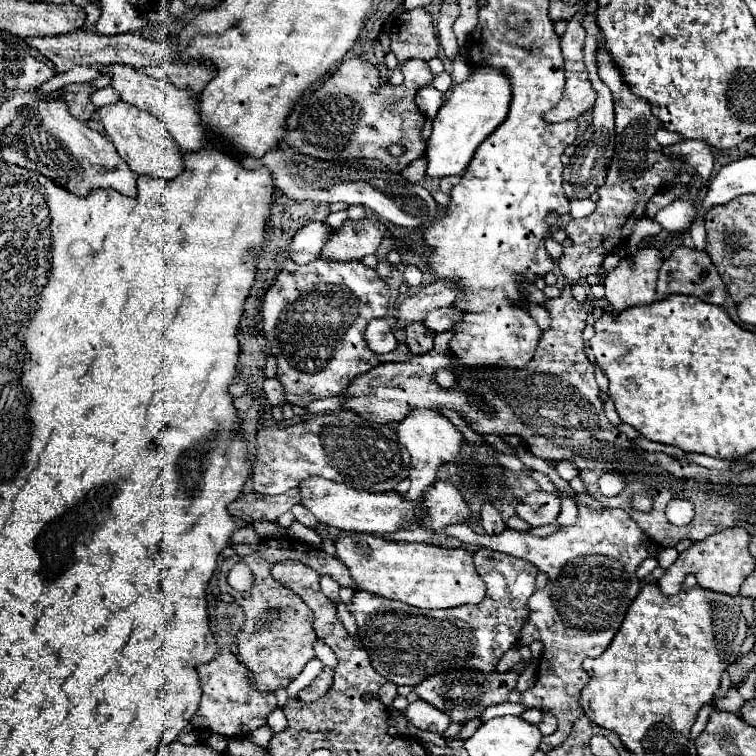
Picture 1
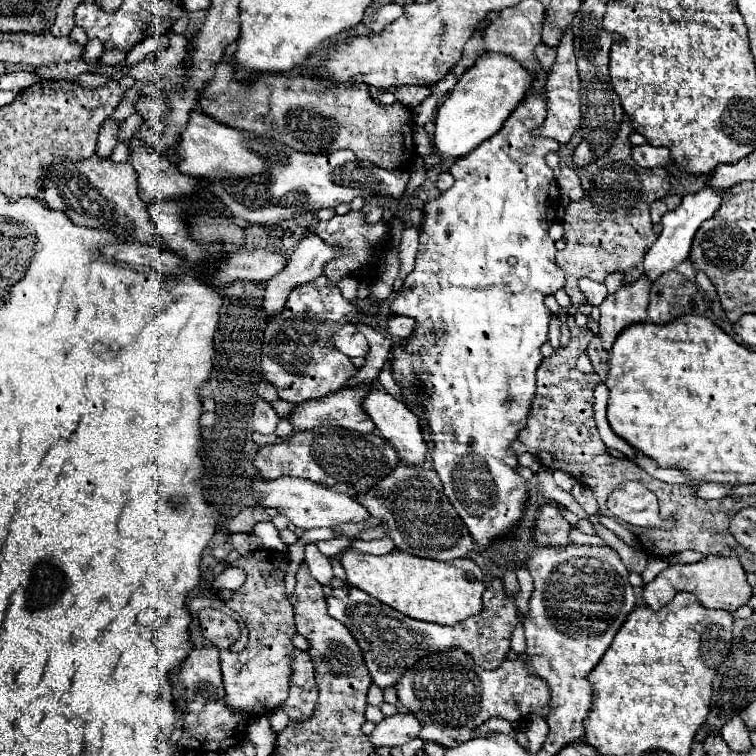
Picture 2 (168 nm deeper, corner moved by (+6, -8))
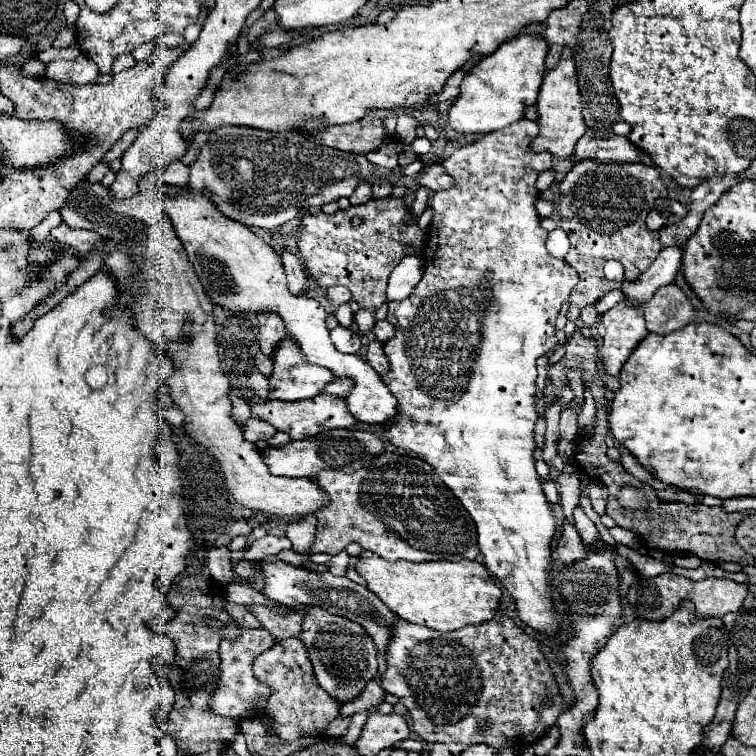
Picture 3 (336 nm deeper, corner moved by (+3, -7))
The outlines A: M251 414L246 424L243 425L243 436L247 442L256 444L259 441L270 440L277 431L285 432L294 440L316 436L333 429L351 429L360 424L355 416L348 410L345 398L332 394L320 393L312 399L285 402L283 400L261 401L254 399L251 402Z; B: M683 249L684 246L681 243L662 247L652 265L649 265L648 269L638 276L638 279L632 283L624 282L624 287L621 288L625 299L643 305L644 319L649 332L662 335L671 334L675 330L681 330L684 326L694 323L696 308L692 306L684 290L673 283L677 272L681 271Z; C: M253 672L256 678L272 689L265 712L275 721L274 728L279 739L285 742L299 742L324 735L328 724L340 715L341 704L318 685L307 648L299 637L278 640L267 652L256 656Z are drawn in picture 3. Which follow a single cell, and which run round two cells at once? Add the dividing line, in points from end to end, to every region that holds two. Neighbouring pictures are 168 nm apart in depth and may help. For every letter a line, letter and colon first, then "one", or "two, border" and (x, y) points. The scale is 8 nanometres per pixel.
A: two, border (253, 415), (255, 414), (265, 419), (276, 431)
B: two, border (672, 283), (661, 285), (651, 298), (642, 304)
C: one

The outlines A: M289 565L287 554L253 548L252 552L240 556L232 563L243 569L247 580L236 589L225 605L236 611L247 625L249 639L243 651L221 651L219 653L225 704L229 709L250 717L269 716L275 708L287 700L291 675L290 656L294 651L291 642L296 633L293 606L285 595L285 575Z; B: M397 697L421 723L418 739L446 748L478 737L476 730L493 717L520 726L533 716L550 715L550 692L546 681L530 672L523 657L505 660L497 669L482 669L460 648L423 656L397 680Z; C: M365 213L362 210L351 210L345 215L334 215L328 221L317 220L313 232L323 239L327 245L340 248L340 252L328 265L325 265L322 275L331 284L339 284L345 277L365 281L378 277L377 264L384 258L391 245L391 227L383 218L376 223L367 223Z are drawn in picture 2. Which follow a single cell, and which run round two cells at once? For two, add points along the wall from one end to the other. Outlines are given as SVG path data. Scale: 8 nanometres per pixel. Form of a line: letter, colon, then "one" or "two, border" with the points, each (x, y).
A: one
B: one
C: one

